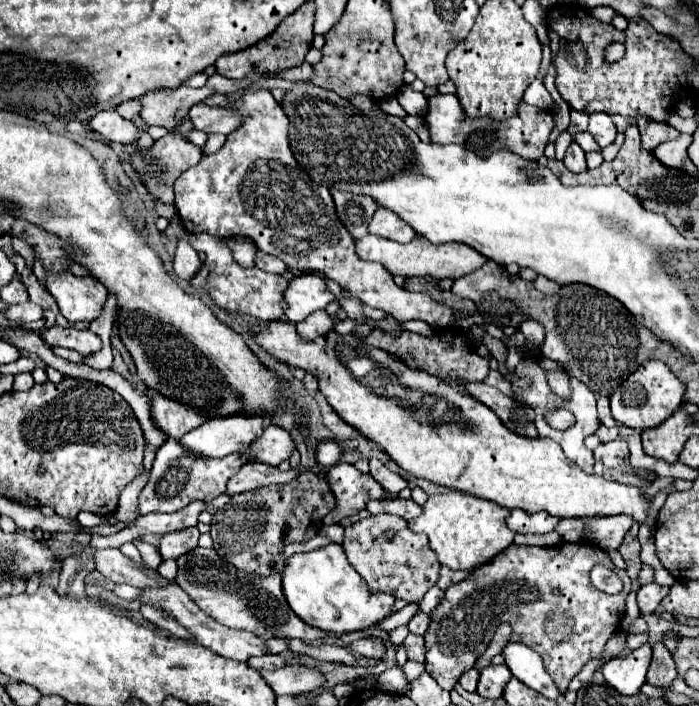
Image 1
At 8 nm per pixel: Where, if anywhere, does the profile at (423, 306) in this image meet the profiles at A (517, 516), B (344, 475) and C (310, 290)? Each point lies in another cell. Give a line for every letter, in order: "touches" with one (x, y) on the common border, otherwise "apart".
A: apart
B: apart
C: touches (314, 272)

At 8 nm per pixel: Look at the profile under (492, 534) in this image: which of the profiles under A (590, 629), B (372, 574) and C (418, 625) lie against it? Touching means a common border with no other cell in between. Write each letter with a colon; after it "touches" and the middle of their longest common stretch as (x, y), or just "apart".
A: touches (494, 557)
B: touches (427, 539)
C: apart

